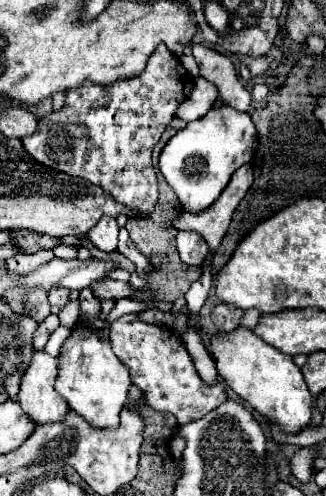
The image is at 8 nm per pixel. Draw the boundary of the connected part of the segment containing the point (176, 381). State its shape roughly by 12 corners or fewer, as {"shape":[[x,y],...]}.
{"shape":[[138,315],[110,323],[116,357],[180,425],[226,401],[176,331]]}

